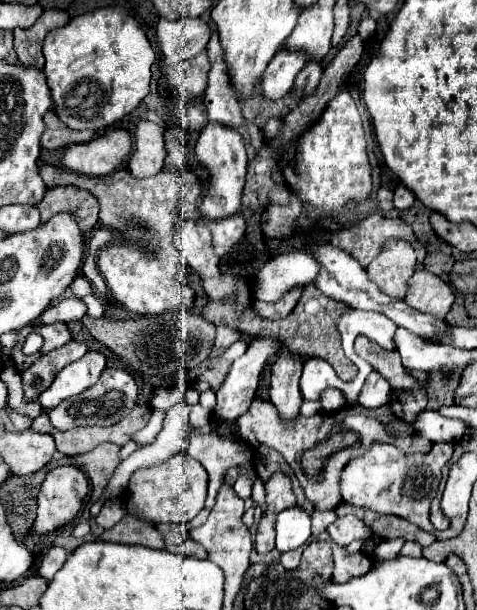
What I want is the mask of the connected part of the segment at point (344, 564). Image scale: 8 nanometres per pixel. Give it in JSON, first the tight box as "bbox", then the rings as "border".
{"bbox":[309,531,373,583],"border":[[[327,531],[309,537],[309,541],[313,541],[313,539],[321,539],[321,541],[327,541],[327,543],[331,545],[333,557],[335,557],[335,581],[337,581],[337,583],[345,583],[345,581],[351,579],[351,577],[365,575],[365,573],[371,569],[371,565],[373,565],[371,559],[365,557],[363,553],[349,555],[349,553],[345,551],[345,547],[341,547],[341,545],[337,545],[337,543],[331,541],[331,537],[329,537]]]}

